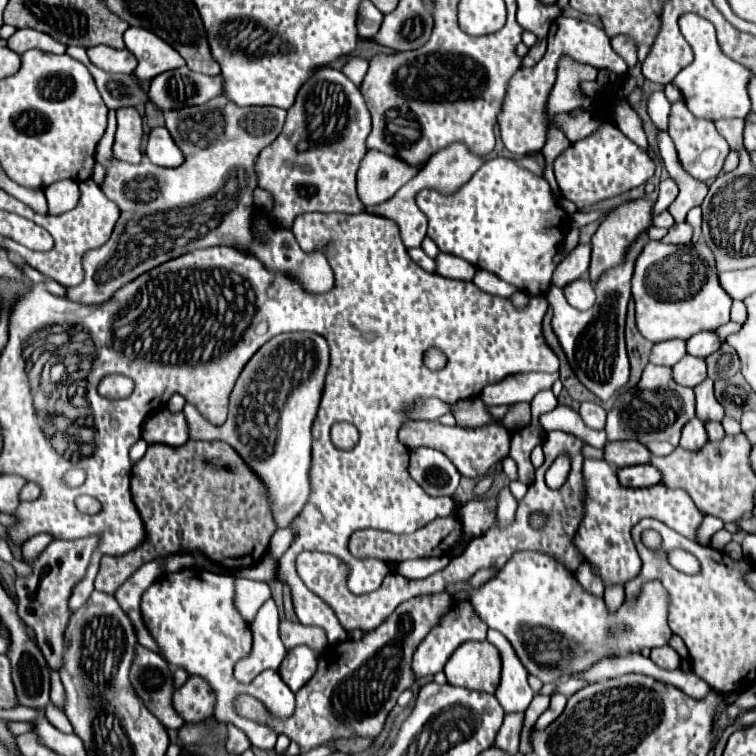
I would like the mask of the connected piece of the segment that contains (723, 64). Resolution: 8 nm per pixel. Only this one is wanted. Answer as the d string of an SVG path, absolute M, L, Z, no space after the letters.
M694 13L684 14L678 23L684 39L694 49L694 61L672 79L672 85L680 89L686 107L698 119L708 119L712 123L720 119L732 119L732 117L746 119L750 111L750 97L746 91L746 83L750 81L752 73L746 71L746 67L730 61L720 51L712 23Z

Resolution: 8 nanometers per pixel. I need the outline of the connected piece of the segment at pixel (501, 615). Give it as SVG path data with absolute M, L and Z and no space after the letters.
M518 551L512 559L482 587L472 589L466 581L448 583L446 591L456 595L460 591L468 593L478 615L488 623L490 629L500 631L510 645L514 647L518 659L526 667L530 675L536 675L542 683L556 683L562 675L576 675L588 671L596 661L604 655L628 655L638 653L642 649L654 649L668 643L672 631L668 627L668 593L658 581L648 581L642 585L642 591L636 599L624 601L618 611L610 613L602 597L590 595L582 589L572 571L568 571L558 559L552 555L544 555L540 551Z

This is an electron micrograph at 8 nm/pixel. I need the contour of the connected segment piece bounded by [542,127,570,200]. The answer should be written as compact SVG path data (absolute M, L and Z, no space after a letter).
M556 127L550 129L550 131L548 131L548 143L542 147L542 155L544 155L544 159L546 159L544 179L550 183L552 193L556 200L559 199L559 189L556 179L554 179L554 173L552 173L552 161L554 161L566 147L570 147L570 141L566 139L566 135L562 135L562 131L556 131Z

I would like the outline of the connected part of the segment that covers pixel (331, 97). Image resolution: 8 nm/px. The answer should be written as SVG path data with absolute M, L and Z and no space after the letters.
M332 67L316 69L314 75L302 83L294 105L288 109L282 133L256 157L254 169L258 171L258 187L266 189L274 201L274 207L268 213L270 221L280 229L290 229L292 221L302 213L362 213L364 205L356 195L356 171L362 157L366 155L364 141L368 133L370 113L364 97L360 95L360 89L342 71L336 71Z

